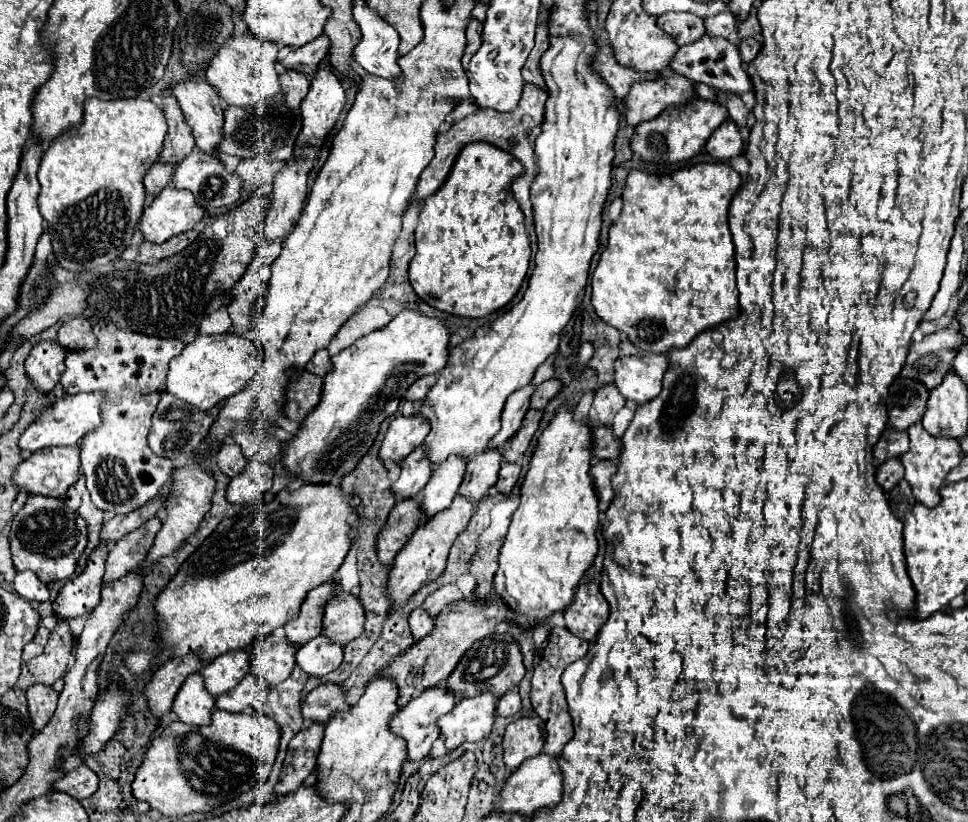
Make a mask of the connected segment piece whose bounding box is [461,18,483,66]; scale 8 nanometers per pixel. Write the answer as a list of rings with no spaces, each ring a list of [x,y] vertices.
[[[471,18],[469,24],[467,24],[467,30],[465,30],[467,32],[467,48],[465,48],[465,54],[461,58],[463,66],[467,66],[471,56],[479,50],[479,46],[481,46],[481,30],[483,30],[483,22],[479,22],[477,18]]]

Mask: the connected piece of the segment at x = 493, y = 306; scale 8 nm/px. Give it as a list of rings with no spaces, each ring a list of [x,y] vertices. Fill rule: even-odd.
[[[471,142],[457,156],[443,186],[425,198],[409,282],[429,306],[481,318],[503,308],[517,294],[531,258],[525,218],[511,192],[511,182],[523,172],[521,162],[509,152],[487,142]]]

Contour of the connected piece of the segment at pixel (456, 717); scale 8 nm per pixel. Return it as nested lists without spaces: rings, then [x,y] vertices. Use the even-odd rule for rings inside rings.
[[[483,692],[483,696],[473,696],[459,700],[455,708],[439,718],[439,728],[445,734],[447,750],[461,746],[463,742],[477,742],[491,734],[497,710],[495,696]]]

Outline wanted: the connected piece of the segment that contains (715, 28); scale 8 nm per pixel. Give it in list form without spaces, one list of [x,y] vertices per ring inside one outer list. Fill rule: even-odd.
[[[721,12],[717,16],[705,18],[705,30],[709,36],[723,36],[729,38],[733,32],[737,32],[737,16],[731,12]]]

